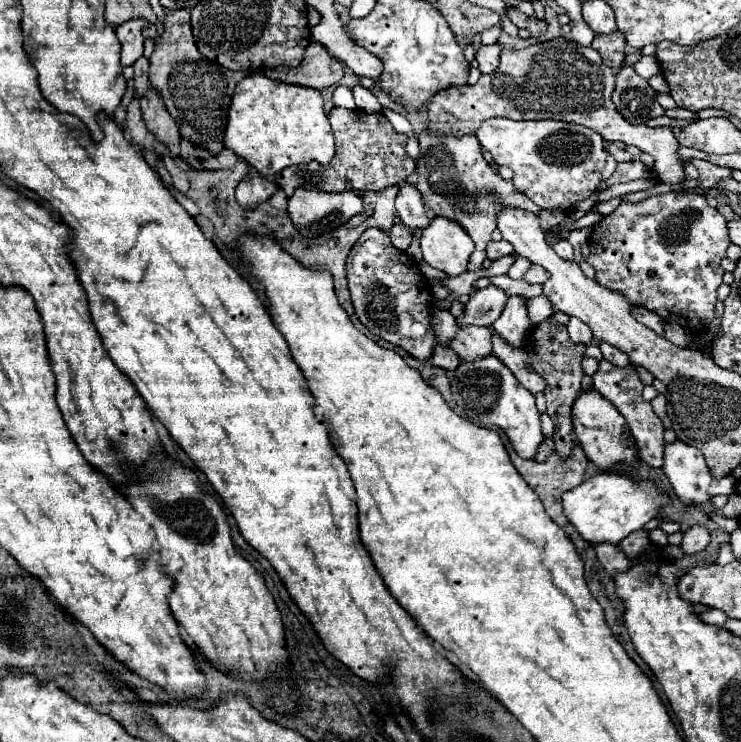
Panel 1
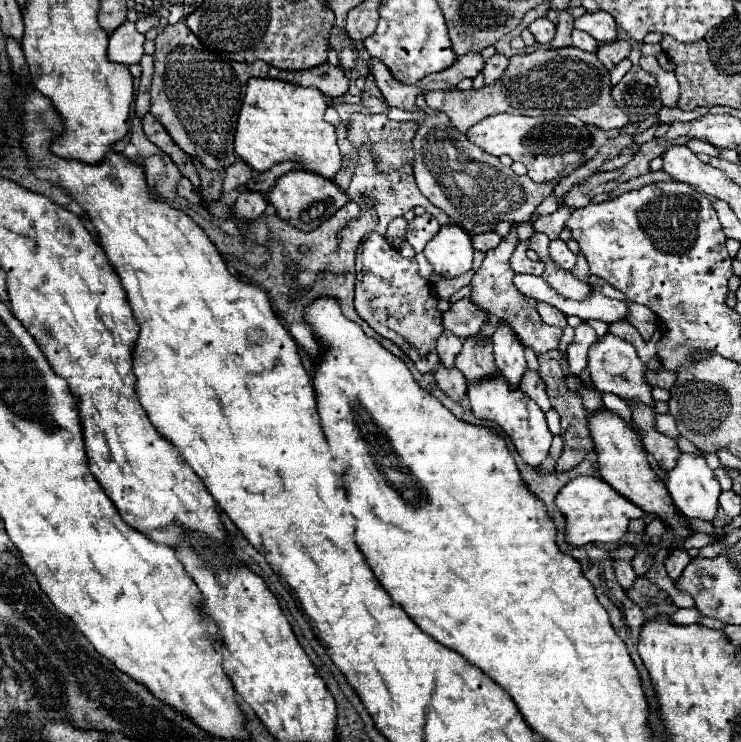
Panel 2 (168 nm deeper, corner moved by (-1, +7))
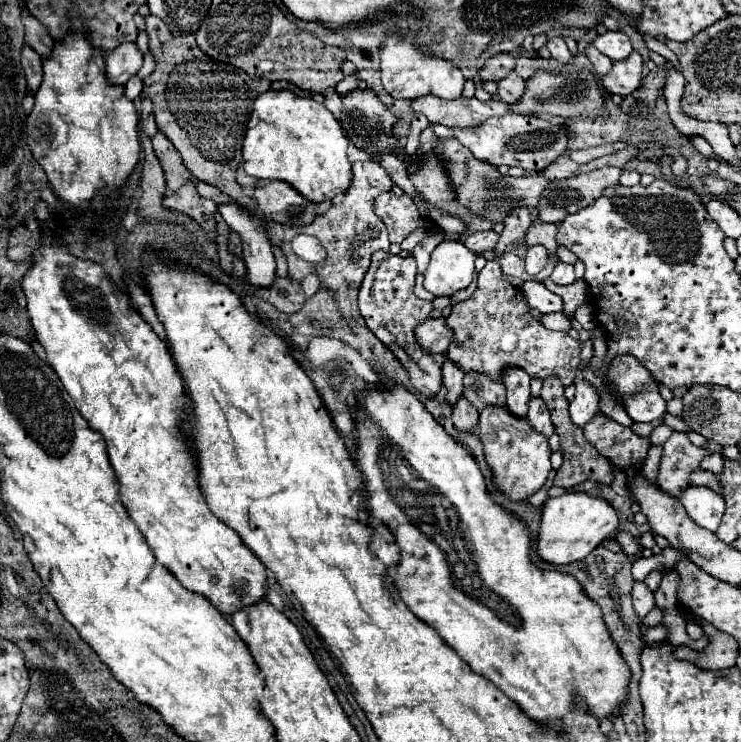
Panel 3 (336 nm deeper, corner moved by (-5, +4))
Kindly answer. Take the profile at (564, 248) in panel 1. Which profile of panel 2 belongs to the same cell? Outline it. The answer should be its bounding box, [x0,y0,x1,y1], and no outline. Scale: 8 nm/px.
[549,240,577,272]

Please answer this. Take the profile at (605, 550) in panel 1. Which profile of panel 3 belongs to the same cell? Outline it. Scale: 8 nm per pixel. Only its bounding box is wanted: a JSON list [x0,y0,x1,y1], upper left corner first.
[631,581,655,619]

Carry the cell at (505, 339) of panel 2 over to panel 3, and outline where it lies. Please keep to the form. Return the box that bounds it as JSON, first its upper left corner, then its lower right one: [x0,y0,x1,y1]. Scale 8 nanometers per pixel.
[503,367,531,417]

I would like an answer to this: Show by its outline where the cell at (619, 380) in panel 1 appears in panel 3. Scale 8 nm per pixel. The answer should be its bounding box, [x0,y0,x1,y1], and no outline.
[657,433,707,495]

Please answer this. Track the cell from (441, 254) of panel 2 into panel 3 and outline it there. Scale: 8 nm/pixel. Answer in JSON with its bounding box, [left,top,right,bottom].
[423,241,475,295]

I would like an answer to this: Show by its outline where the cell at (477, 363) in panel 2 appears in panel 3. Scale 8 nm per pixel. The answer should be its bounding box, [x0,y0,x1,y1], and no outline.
[463,371,505,411]

